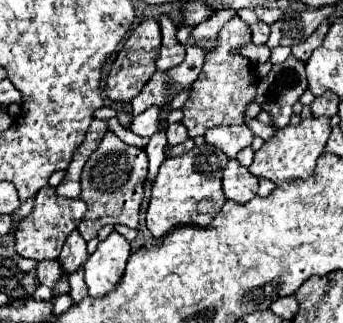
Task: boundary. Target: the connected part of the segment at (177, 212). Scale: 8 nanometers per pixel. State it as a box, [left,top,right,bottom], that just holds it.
[147,144,227,238]

